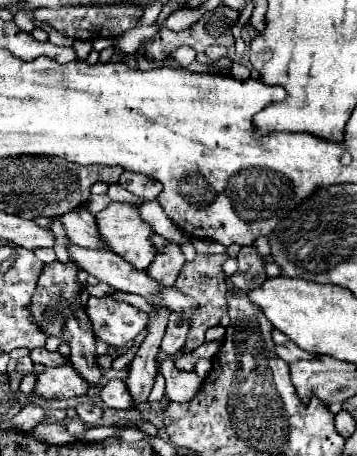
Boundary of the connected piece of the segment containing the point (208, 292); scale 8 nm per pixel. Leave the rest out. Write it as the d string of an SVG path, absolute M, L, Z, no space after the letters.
M197 252L197 256L195 256L195 260L193 262L185 262L183 264L183 268L181 268L181 272L179 272L179 276L177 276L177 282L173 284L173 288L175 290L179 290L181 294L187 294L187 296L191 296L193 300L195 300L195 310L193 312L181 312L181 316L189 322L189 326L191 326L191 330L189 330L189 334L187 334L187 342L185 342L185 346L187 346L187 352L193 352L193 350L197 350L203 342L205 342L205 332L207 332L207 328L211 328L211 326L217 326L219 324L219 320L221 320L221 316L227 312L227 298L225 298L225 294L227 294L227 284L225 284L225 272L223 272L223 262L227 260L229 256L227 254L199 254Z

